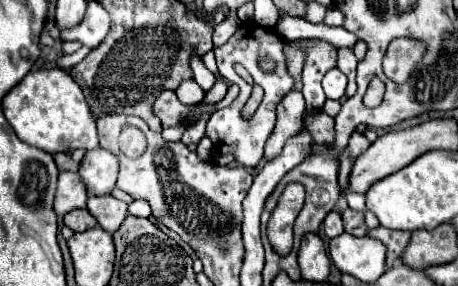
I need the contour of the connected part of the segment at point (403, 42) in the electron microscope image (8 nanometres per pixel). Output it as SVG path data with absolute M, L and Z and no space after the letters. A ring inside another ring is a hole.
M403 37L403 39L391 41L389 47L391 47L391 53L389 51L385 53L383 71L391 81L405 83L405 79L409 79L411 73L415 71L417 63L423 59L425 43Z

